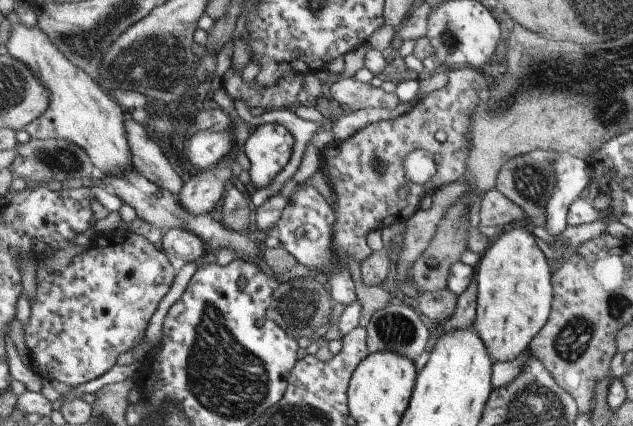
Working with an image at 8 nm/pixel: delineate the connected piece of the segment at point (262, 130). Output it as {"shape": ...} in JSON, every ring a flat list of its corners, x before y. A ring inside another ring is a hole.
{"shape":[[264,124,253,130,244,151,251,169,251,189,263,189,274,182,274,178,288,166,292,158,294,138,280,124]]}

